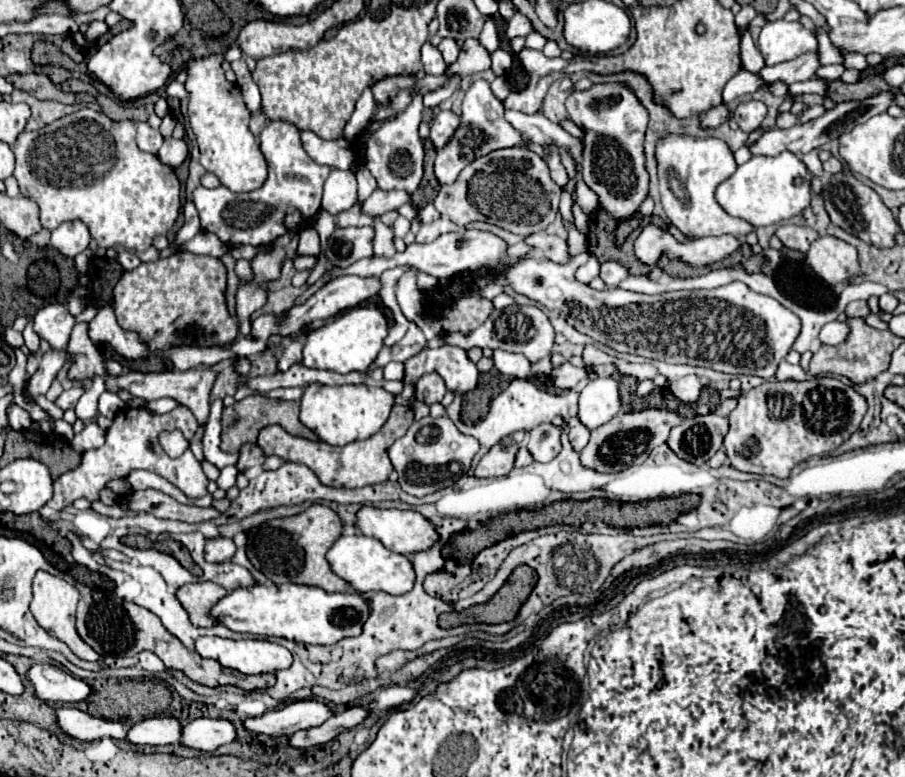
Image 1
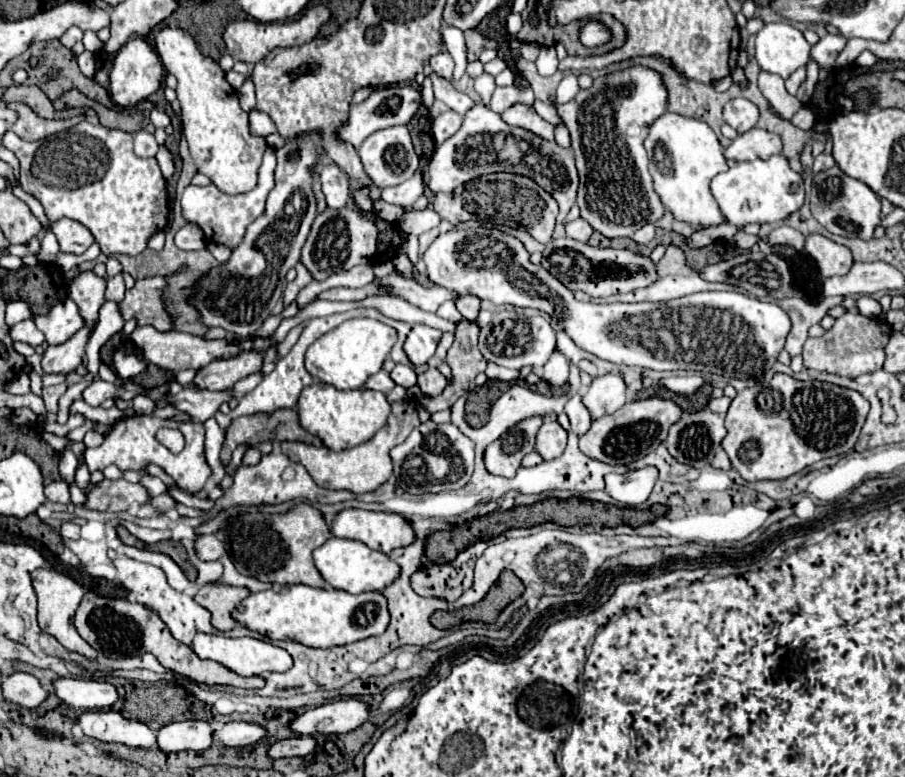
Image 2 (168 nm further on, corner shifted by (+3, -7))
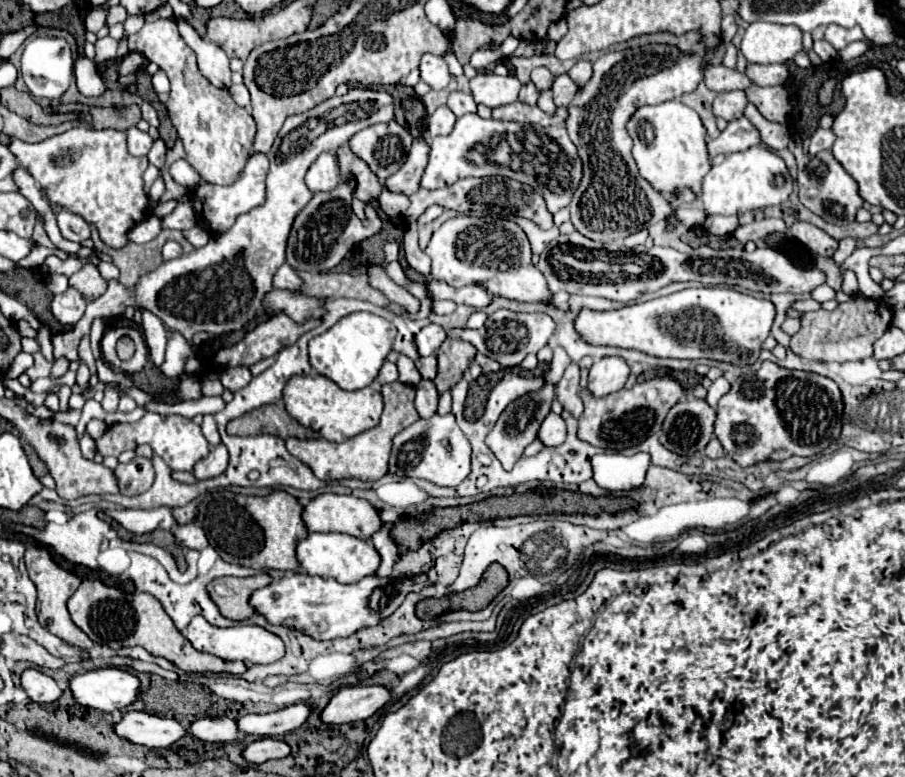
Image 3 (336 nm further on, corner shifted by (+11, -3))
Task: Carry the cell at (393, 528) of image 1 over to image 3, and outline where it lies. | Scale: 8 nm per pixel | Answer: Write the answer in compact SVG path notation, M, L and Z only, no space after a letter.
M323 493L317 495L315 499L305 505L303 511L303 521L309 531L319 531L319 533L347 533L357 539L371 539L383 525L379 511L365 499L357 499L353 495L335 495L335 493Z

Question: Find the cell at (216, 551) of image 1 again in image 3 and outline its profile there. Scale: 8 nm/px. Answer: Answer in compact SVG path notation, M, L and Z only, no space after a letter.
M189 523L189 525L179 525L177 531L175 531L175 539L177 539L177 545L181 547L187 547L187 549L205 549L209 545L205 533L201 527Z

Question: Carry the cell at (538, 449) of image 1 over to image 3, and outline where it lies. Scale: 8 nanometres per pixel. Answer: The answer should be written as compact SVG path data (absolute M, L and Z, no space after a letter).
M549 413L543 419L537 437L545 447L557 447L565 441L565 433L567 433L567 429L565 429L565 421L561 419L561 415Z

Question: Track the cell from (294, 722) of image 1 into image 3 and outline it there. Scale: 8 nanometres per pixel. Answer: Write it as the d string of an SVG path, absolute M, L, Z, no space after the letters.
M353 685L341 687L327 707L319 713L321 723L325 725L343 725L363 721L375 711L379 711L389 701L389 691L379 685Z

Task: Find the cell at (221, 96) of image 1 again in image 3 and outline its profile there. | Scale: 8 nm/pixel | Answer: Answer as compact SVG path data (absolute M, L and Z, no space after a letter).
M157 19L145 23L141 31L129 37L129 51L143 53L149 61L157 63L171 81L171 97L165 103L171 123L177 129L187 161L201 175L203 181L213 185L231 185L239 179L255 139L255 121L251 113L239 107L227 89L213 87L197 69L195 51L179 35L177 23L171 19Z

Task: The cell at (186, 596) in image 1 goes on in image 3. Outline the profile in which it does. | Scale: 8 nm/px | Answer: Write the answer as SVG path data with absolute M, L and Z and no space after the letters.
M265 573L255 577L245 577L245 579L223 577L223 579L213 579L207 585L207 593L211 595L213 603L219 607L219 613L225 619L243 621L255 613L253 607L247 603L249 595L255 589L265 587L267 583L271 583L271 577Z

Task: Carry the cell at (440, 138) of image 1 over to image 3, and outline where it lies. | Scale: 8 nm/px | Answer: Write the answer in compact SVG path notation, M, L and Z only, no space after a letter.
M439 107L431 117L429 117L429 123L427 123L427 131L431 137L437 137L437 135L449 135L453 131L453 125L455 125L455 115L449 107Z

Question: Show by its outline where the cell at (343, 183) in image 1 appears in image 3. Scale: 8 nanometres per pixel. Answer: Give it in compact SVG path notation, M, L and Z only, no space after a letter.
M321 153L317 161L309 167L305 175L305 183L313 193L319 191L333 191L339 185L339 173L337 163L331 153Z

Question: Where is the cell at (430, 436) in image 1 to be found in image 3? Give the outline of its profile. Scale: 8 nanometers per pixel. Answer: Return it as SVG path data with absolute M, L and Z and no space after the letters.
M453 413L449 415L433 415L431 419L419 419L401 433L393 437L393 451L389 461L389 473L397 477L415 477L427 479L435 485L455 487L459 485L471 471L471 445L463 431L459 429Z

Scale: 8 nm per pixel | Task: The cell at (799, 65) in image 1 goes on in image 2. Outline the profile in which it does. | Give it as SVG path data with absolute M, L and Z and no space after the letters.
M829 33L817 45L813 45L811 57L817 59L819 67L833 67L837 55L845 49L845 45L847 45L847 37L843 37L841 33L835 33L835 35Z

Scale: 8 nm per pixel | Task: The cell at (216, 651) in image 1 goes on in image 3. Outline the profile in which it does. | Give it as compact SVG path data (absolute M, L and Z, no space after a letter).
M201 615L193 617L193 621L183 629L183 635L189 639L189 643L203 653L215 655L219 659L227 659L227 661L243 661L243 663L275 663L285 655L285 647L283 641L265 631L263 627L257 625L237 625L237 627L227 627L227 629L219 629L209 625Z

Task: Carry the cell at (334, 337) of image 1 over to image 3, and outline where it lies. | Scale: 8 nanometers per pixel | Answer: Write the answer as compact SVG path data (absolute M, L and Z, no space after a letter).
M351 313L339 319L331 329L313 337L309 341L309 365L321 373L323 377L331 379L345 391L355 391L373 383L379 367L383 365L387 353L391 351L393 339L397 335L395 325L377 317L373 313Z

